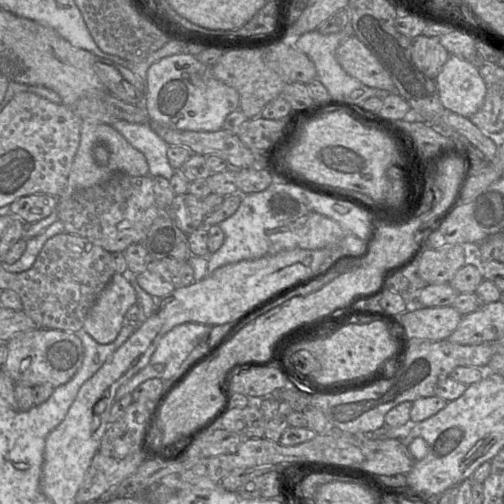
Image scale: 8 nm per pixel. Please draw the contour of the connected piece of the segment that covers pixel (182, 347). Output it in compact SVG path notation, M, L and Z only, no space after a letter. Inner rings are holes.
M184 323L174 327L161 338L148 364L122 384L114 397L134 390L151 378L169 382L191 351L209 334L211 327L200 323Z

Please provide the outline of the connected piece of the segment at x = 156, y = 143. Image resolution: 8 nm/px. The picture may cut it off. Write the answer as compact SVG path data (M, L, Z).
M118 120L112 124L112 127L145 156L149 166L149 176L161 176L167 180L172 178L176 170L168 161L169 145L150 128L148 123L133 124Z

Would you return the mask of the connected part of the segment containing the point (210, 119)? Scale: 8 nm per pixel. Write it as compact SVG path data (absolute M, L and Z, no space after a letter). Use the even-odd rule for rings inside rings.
M176 54L168 57L164 57L161 60L152 64L146 76L145 83L145 97L146 97L146 113L150 121L164 125L168 128L181 130L181 131L218 131L223 128L223 123L229 113L239 109L240 107L240 96L237 90L233 87L217 80L212 74L212 66L205 65L197 60L197 58L190 54Z

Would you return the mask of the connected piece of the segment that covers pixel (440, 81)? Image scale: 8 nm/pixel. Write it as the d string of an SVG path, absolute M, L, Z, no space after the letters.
M450 55L435 79L445 109L471 117L483 105L486 85L479 69L456 55Z

